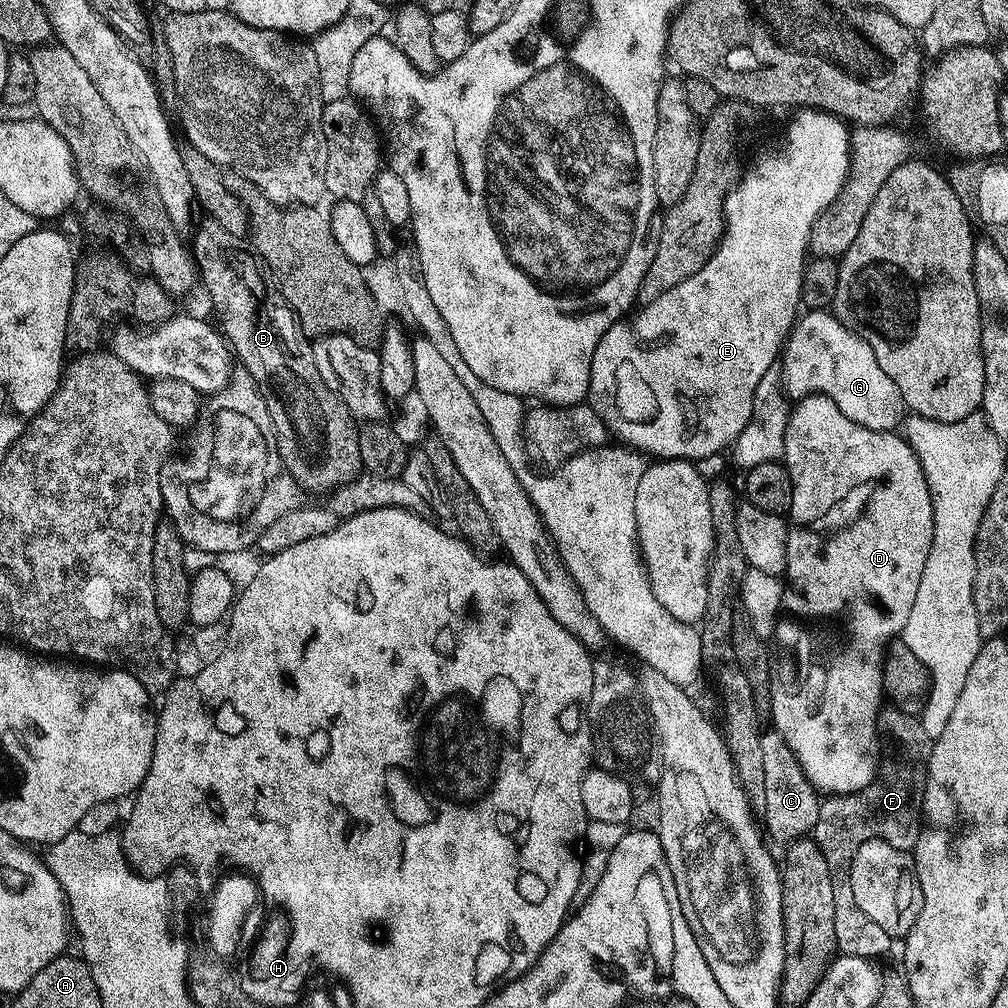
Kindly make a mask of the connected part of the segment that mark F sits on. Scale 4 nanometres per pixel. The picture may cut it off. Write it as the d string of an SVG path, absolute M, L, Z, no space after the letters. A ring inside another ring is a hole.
M891 706L881 707L878 715L876 715L876 730L878 733L878 767L876 777L870 782L870 786L866 786L857 792L849 792L847 794L832 794L827 798L821 799L820 809L818 810L818 822L814 829L814 839L816 845L822 850L822 854L826 858L826 866L830 866L830 874L832 875L832 885L834 886L834 938L836 939L836 952L842 956L857 956L858 958L866 958L875 961L876 956L884 956L891 950L894 944L894 938L890 934L886 934L886 930L882 930L882 926L877 926L871 918L866 918L866 914L862 914L862 910L858 910L858 902L854 902L854 890L850 890L850 866L854 854L858 854L858 846L862 846L862 842L867 840L875 840L881 834L890 834L886 832L912 832L919 833L922 827L922 813L924 811L924 791L926 790L926 782L928 781L928 763L930 762L930 754L932 753L933 737L926 734L926 730L922 730L919 719L916 716L906 714L902 710Z

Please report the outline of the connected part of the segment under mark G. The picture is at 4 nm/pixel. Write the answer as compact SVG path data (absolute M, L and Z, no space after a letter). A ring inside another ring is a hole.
M828 310L805 311L792 325L778 361L778 373L782 392L789 401L795 402L803 396L813 394L825 396L834 402L834 406L838 406L838 410L842 410L842 414L846 414L846 418L850 418L850 422L866 430L891 432L901 423L906 412L902 398L898 394L898 386L894 386L894 382L890 382L888 375L882 371L882 366L878 366L874 350L870 350L870 346L866 346L866 342L858 338L858 334L851 332Z

